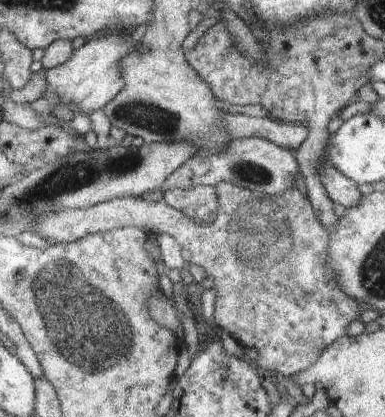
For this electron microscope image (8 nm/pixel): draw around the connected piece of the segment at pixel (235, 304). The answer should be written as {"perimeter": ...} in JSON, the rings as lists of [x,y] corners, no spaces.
{"perimeter":[[[220,182],[215,186],[217,198],[219,201],[219,208],[217,209],[216,217],[211,224],[198,225],[194,223],[189,217],[186,217],[183,213],[180,213],[173,206],[166,205],[164,202],[149,203],[143,198],[136,196],[128,196],[126,198],[116,198],[109,202],[100,202],[99,204],[84,208],[84,209],[68,209],[58,208],[45,214],[40,214],[35,222],[31,225],[28,232],[32,232],[37,236],[40,236],[44,241],[52,246],[56,244],[63,244],[73,242],[83,238],[88,234],[96,234],[102,232],[109,232],[116,228],[140,228],[150,226],[152,229],[167,233],[171,235],[180,246],[181,256],[189,264],[194,263],[198,267],[202,267],[206,271],[206,286],[210,286],[216,291],[216,302],[214,306],[214,323],[217,328],[226,330],[235,340],[238,340],[243,347],[251,347],[256,349],[257,357],[254,360],[254,365],[263,375],[273,375],[279,379],[288,379],[288,377],[294,374],[300,373],[305,369],[308,369],[313,363],[318,361],[320,354],[334,341],[339,340],[342,336],[346,336],[346,326],[350,321],[359,319],[360,315],[367,309],[360,301],[348,298],[347,295],[341,290],[336,283],[336,271],[330,267],[330,251],[328,251],[329,233],[320,225],[320,221],[316,219],[316,214],[310,205],[310,200],[306,195],[302,195],[302,191],[296,187],[287,189],[286,193],[282,195],[276,195],[276,197],[268,197],[263,193],[256,191],[250,191],[228,182]]]}

